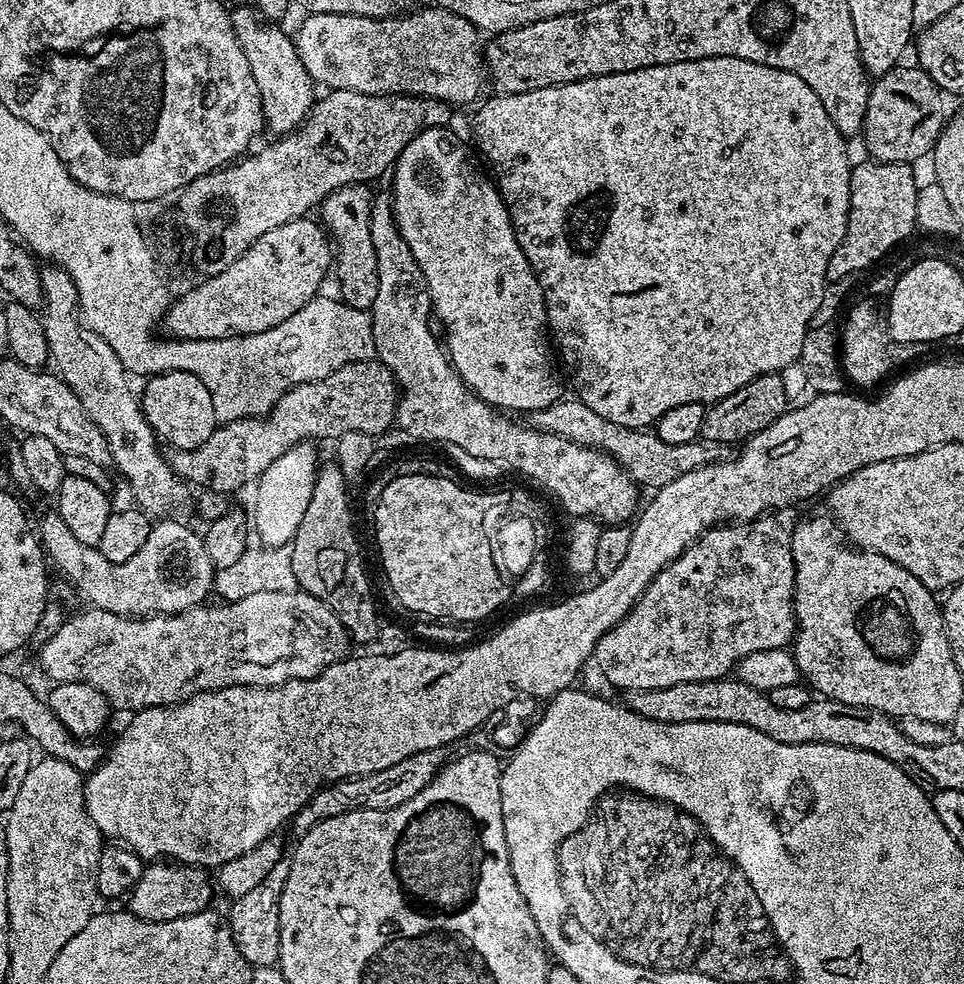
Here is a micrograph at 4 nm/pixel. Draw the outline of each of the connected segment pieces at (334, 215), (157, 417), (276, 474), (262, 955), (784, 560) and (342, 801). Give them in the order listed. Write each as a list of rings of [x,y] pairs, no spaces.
[[[347,184],[344,188],[334,190],[318,205],[319,223],[323,224],[334,245],[334,276],[340,283],[339,299],[355,308],[371,309],[374,298],[378,298],[378,258],[374,250],[374,242],[370,242],[370,214],[372,213],[373,193],[368,193],[369,185]]]
[[[160,372],[147,377],[144,393],[139,393],[140,408],[144,411],[146,422],[152,427],[168,448],[197,448],[210,438],[218,426],[214,414],[214,402],[210,402],[210,390],[193,372]]]
[[[312,442],[296,444],[282,458],[274,458],[270,466],[255,481],[256,505],[250,512],[250,520],[254,525],[254,536],[265,548],[277,548],[283,544],[291,545],[296,537],[298,526],[302,523],[302,514],[306,514],[306,506],[310,504],[310,494],[314,490],[314,482],[318,465],[316,465],[317,445]]]
[[[281,858],[270,874],[254,886],[242,898],[231,901],[232,909],[226,912],[228,929],[234,938],[234,946],[242,953],[242,958],[253,968],[271,968],[280,962],[280,899],[286,878],[290,878],[290,859]]]
[[[761,518],[758,520],[746,520],[743,522],[729,522],[726,524],[718,524],[714,528],[709,528],[703,532],[698,539],[689,547],[685,548],[684,553],[678,558],[674,558],[674,562],[670,562],[658,575],[654,578],[654,582],[650,582],[650,586],[642,594],[642,598],[628,611],[626,618],[622,618],[612,629],[606,634],[602,634],[602,638],[596,643],[596,651],[594,653],[594,664],[600,667],[600,672],[613,684],[616,688],[624,688],[628,692],[641,692],[642,690],[662,690],[666,686],[678,686],[678,682],[706,682],[707,680],[723,680],[735,669],[742,658],[746,658],[746,654],[758,654],[760,650],[774,650],[775,648],[788,648],[796,635],[796,615],[794,614],[794,590],[796,589],[796,563],[792,557],[792,538],[789,529],[783,528],[778,521],[772,520],[776,518]]]
[[[448,748],[422,750],[422,754],[410,754],[410,758],[402,758],[402,762],[395,766],[386,766],[386,770],[378,770],[361,776],[351,776],[348,780],[335,780],[333,784],[326,784],[319,788],[302,806],[292,815],[290,827],[293,837],[299,838],[318,822],[326,818],[338,818],[338,814],[346,814],[355,808],[366,810],[394,810],[394,806],[402,806],[402,802],[410,802],[418,790],[426,790],[430,782],[440,773],[441,768],[447,765],[450,759]]]

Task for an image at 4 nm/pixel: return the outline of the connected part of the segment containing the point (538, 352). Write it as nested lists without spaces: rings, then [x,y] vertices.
[[[448,128],[426,130],[415,136],[402,150],[391,176],[392,213],[406,246],[422,266],[435,315],[445,324],[446,351],[456,373],[487,404],[512,414],[537,412],[561,399],[542,286],[526,254],[522,254],[522,246],[518,246],[499,187],[476,169],[463,142]]]

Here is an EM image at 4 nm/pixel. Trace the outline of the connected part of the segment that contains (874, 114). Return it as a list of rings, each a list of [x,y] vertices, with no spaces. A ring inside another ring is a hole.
[[[919,66],[904,67],[891,68],[871,81],[862,129],[862,141],[868,147],[867,155],[891,164],[912,164],[923,156],[925,159],[946,123],[945,93]]]

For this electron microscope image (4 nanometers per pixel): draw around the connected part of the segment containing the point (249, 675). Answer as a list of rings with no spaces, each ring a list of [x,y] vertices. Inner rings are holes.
[[[306,591],[275,592],[274,594],[246,594],[246,598],[219,602],[212,604],[205,602],[197,604],[194,608],[188,608],[184,612],[169,612],[159,616],[119,616],[110,614],[101,608],[89,607],[88,612],[80,612],[76,617],[65,619],[61,629],[49,641],[38,648],[40,664],[44,672],[52,682],[86,682],[94,686],[109,702],[113,709],[121,708],[127,714],[141,712],[144,708],[153,708],[163,704],[180,704],[186,698],[190,698],[199,692],[213,692],[219,688],[229,688],[235,684],[242,686],[254,686],[255,688],[269,688],[271,684],[285,684],[287,680],[313,680],[322,670],[326,670],[334,662],[345,659],[349,655],[350,637],[348,629],[342,626],[342,622],[330,610],[319,596],[312,596]]]

